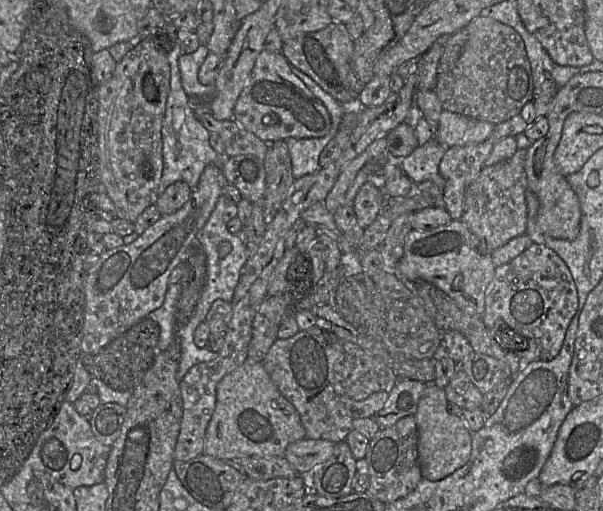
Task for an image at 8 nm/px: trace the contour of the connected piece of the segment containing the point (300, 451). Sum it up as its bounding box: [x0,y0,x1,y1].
[283,437,336,475]

